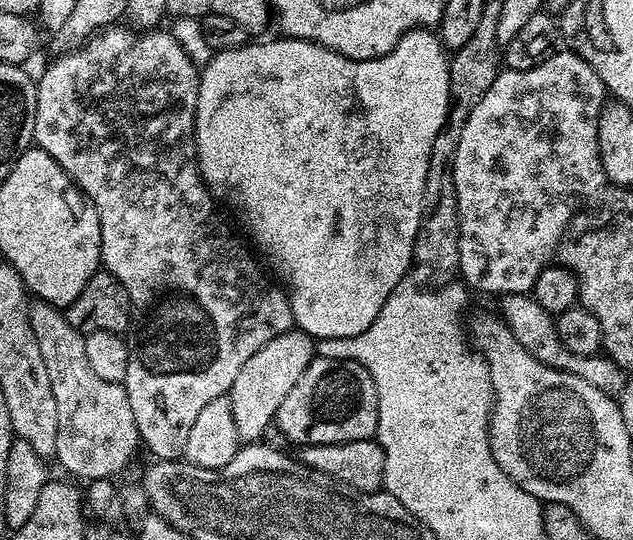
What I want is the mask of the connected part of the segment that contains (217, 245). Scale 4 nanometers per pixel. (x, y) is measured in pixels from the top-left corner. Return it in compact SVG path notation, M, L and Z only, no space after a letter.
M114 25L98 31L92 41L62 54L65 56L55 60L42 73L41 79L39 75L36 80L37 100L35 101L33 141L73 178L79 190L93 202L99 213L101 262L104 270L110 271L119 280L129 295L130 304L135 308L135 314L131 319L132 346L129 348L127 377L123 386L127 393L127 401L131 401L131 413L135 413L137 434L144 450L146 447L153 454L154 460L180 460L185 454L191 425L195 425L199 413L212 399L226 398L239 369L243 369L243 364L250 357L255 357L255 353L259 353L259 349L263 349L267 341L271 341L277 335L282 335L284 331L294 326L293 310L289 304L288 294L272 278L269 280L261 272L260 265L253 260L254 252L248 246L245 248L233 236L232 229L221 220L221 215L217 212L218 204L210 195L208 185L201 180L201 170L197 167L197 146L193 136L201 84L199 67L193 63L179 41L168 30L145 29L140 33L134 33L132 30L124 31L123 28L124 26Z

